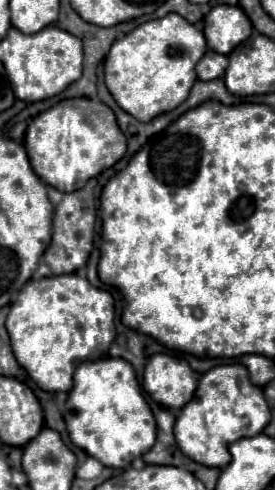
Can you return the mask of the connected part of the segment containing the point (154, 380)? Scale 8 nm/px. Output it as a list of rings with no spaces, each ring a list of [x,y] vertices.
[[[157,353],[149,357],[143,375],[143,389],[153,401],[167,409],[181,409],[193,399],[199,375],[181,357]]]

